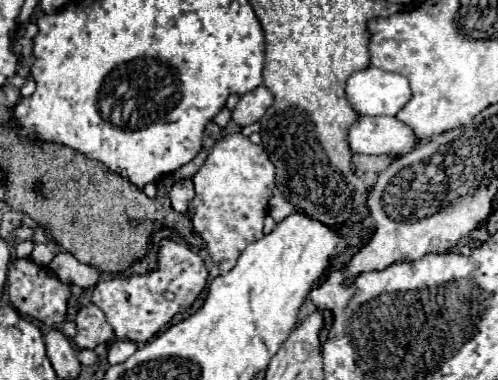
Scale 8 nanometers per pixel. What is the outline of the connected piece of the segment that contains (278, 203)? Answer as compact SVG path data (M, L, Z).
M276 194L276 196L270 200L270 204L268 204L268 214L270 214L276 222L280 222L280 220L284 220L284 216L288 216L294 208L296 208L296 206L290 204L282 194Z

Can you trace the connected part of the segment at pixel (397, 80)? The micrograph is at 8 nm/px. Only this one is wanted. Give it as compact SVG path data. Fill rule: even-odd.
M368 66L346 80L346 98L358 114L396 116L412 94L404 76Z

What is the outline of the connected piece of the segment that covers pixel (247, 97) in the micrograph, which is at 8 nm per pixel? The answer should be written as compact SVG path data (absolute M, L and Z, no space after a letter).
M258 86L256 90L240 96L240 102L232 112L232 120L240 126L254 124L264 116L268 104L272 104L272 94L264 86Z

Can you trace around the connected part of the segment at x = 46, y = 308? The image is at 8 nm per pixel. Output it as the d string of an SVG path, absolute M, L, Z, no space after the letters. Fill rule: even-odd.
M28 258L12 262L8 270L8 296L20 314L36 318L46 326L58 326L66 320L66 302L70 298L68 284L60 282L48 270L44 270L44 266L38 266Z

